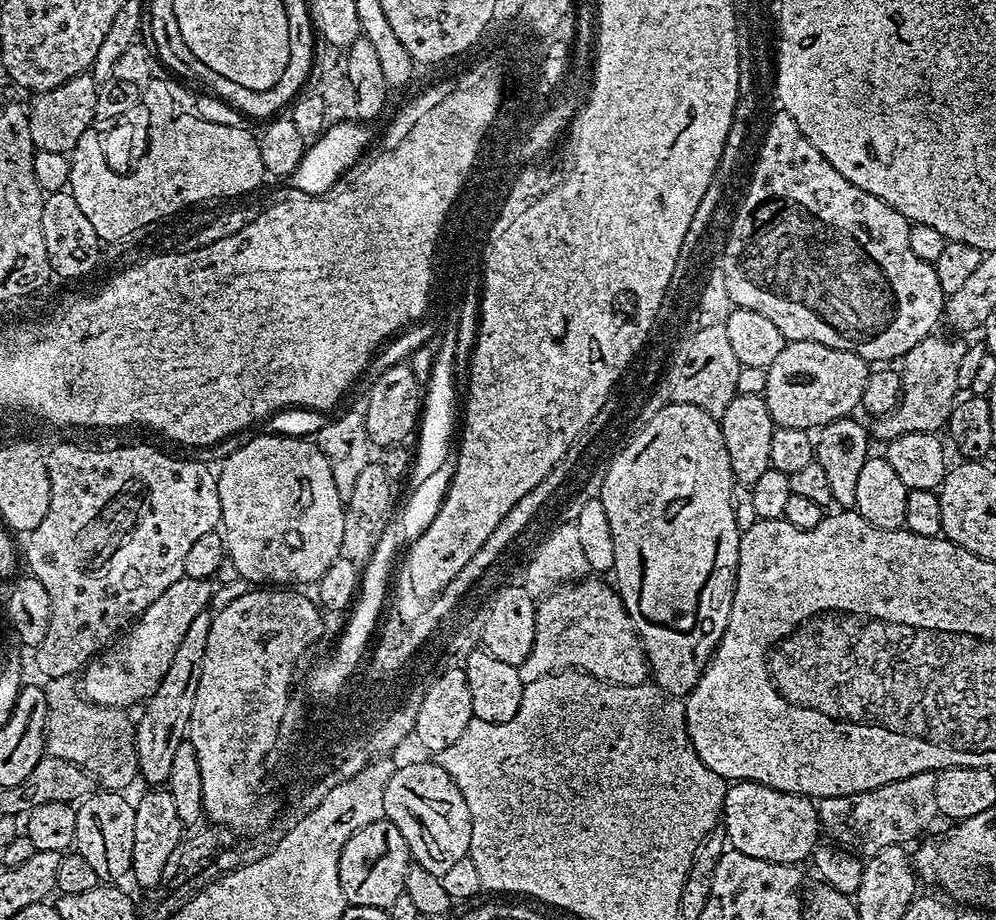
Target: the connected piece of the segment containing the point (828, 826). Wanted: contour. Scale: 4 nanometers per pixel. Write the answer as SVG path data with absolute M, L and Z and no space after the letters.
M923 772L905 780L890 782L886 786L878 786L869 792L859 792L850 798L825 796L818 804L823 835L829 836L833 845L846 845L844 843L848 840L848 823L852 820L852 848L865 857L878 854L878 850L891 844L908 846L915 836L923 837L923 832L938 820L934 802L935 785L936 773Z

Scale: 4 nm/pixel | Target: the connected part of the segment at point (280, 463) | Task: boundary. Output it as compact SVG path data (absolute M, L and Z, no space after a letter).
M256 436L253 440L245 442L241 448L236 448L224 460L220 472L216 476L216 489L218 490L218 502L220 503L220 522L224 537L224 551L226 560L235 569L237 577L241 581L249 580L252 586L304 586L300 584L315 585L320 575L341 559L340 547L344 544L344 532L346 533L346 508L342 498L333 484L333 475L330 474L329 462L322 454L322 450L311 439L299 440L296 436Z

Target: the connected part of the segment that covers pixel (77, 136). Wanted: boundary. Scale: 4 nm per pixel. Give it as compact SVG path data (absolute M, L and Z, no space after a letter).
M81 74L62 82L56 88L51 88L49 92L39 93L32 104L32 109L26 112L28 122L28 136L32 140L33 149L41 152L63 152L71 153L72 149L77 147L85 139L84 131L91 124L94 124L96 115L94 114L94 102L96 101L97 81L91 75Z

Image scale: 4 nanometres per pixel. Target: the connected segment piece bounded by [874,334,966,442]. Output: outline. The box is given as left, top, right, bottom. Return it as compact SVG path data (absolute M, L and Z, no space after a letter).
M939 334L922 338L922 342L915 344L906 357L908 369L903 369L900 377L900 401L893 412L875 421L875 439L877 436L881 442L887 442L911 432L939 433L947 425L953 406L958 403L958 368L965 349L965 342L947 340Z

